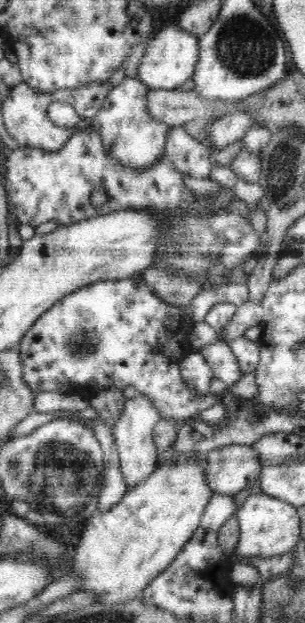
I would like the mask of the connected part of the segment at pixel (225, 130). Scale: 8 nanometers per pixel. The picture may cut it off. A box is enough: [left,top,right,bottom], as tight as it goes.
[203,109,254,150]

